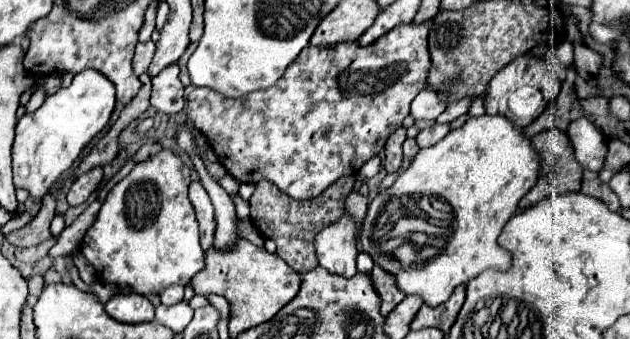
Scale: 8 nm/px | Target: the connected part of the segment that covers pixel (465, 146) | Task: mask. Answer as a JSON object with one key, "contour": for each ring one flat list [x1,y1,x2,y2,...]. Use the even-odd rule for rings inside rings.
{"contour":[[499,115,469,117,463,127,453,129,439,143,421,149,395,183,371,201,359,233,361,251,369,253,389,275,395,275,399,291,405,295,419,295,423,303,437,307,451,297,455,287,469,283,479,273,487,269,507,271,511,267,511,255,501,251,497,239,503,225,515,215,519,199,523,199,523,195,537,183,537,173,539,155,531,151,531,139,523,135,523,129,511,125,509,119],[403,195,437,197,451,205,451,217,443,223,443,227,447,227,443,237,445,247,437,247,439,251,433,257,411,265,401,265,391,253,377,253,377,243,373,241,379,211,383,211,393,197]]}

